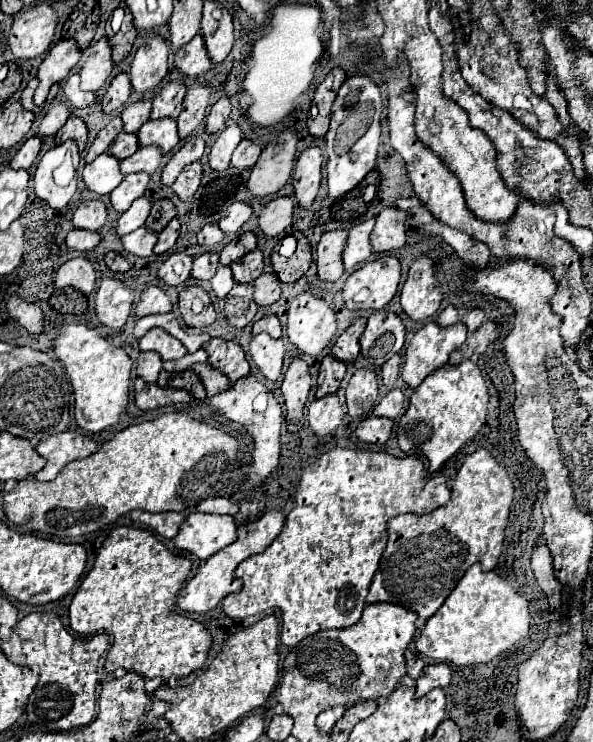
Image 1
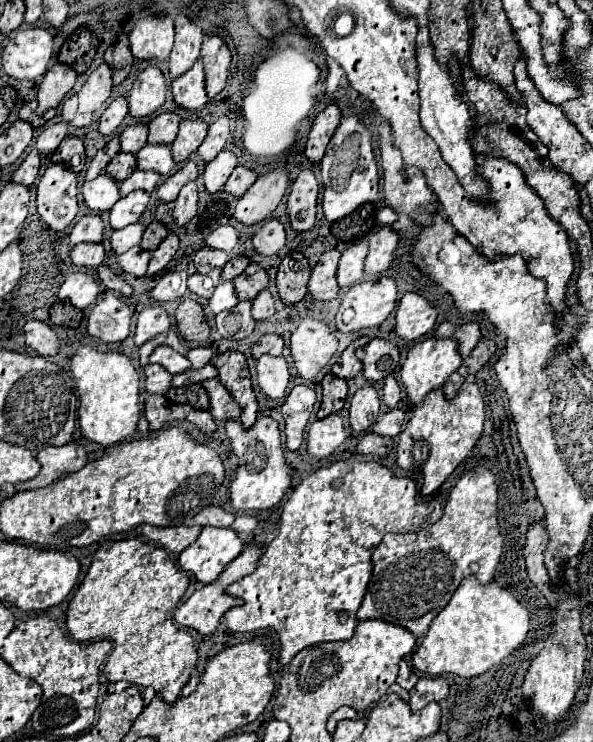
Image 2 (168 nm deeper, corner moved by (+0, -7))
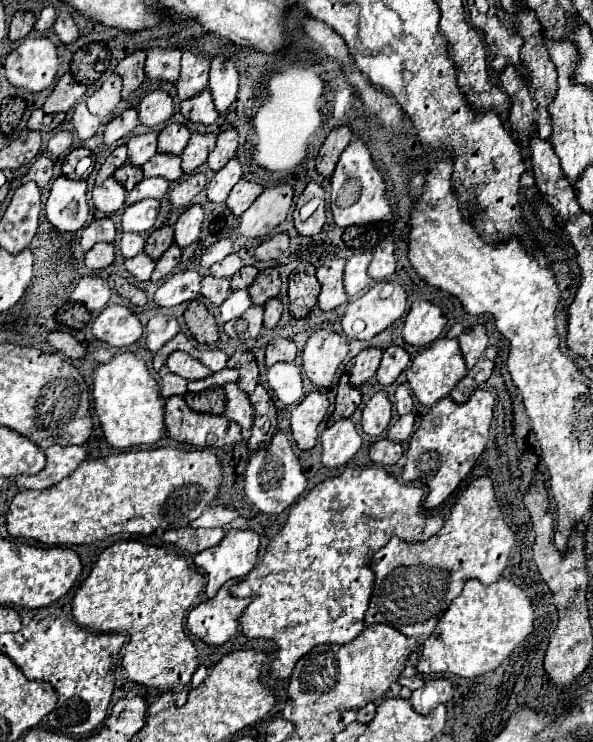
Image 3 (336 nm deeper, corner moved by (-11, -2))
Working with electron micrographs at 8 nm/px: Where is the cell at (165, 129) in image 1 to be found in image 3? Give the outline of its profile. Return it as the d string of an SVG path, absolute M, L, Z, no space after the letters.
M167 153L153 155L141 169L143 169L145 177L163 177L167 181L177 181L183 175L181 157L179 155L167 155Z

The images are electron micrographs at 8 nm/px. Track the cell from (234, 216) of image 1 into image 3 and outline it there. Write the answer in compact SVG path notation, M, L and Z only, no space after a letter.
M219 239L219 241L215 241L213 245L209 245L205 251L203 251L203 255L201 255L201 265L203 267L211 267L213 263L217 263L217 261L221 261L223 257L227 257L229 253L233 253L233 239Z

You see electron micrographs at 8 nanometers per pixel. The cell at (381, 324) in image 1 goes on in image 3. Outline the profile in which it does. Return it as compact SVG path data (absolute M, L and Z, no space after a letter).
M391 345L385 349L383 353L383 359L381 359L381 365L377 369L377 375L375 379L381 383L381 385L391 385L397 381L397 377L401 375L401 371L407 367L409 363L409 355L403 347L397 347L397 345Z

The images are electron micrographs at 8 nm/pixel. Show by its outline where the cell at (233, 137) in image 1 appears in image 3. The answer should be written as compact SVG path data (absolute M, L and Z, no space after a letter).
M233 157L223 169L219 169L215 173L215 177L211 179L209 187L207 187L207 197L213 201L213 203L223 203L229 195L229 191L233 189L233 185L241 179L243 175L243 169L241 169L241 163L237 157Z

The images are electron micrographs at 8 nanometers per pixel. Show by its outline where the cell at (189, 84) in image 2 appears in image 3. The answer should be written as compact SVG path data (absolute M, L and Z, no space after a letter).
M209 87L203 89L201 93L181 101L181 113L189 121L199 121L199 123L205 123L205 125L211 125L219 117L219 113L213 105L213 97L211 97Z

